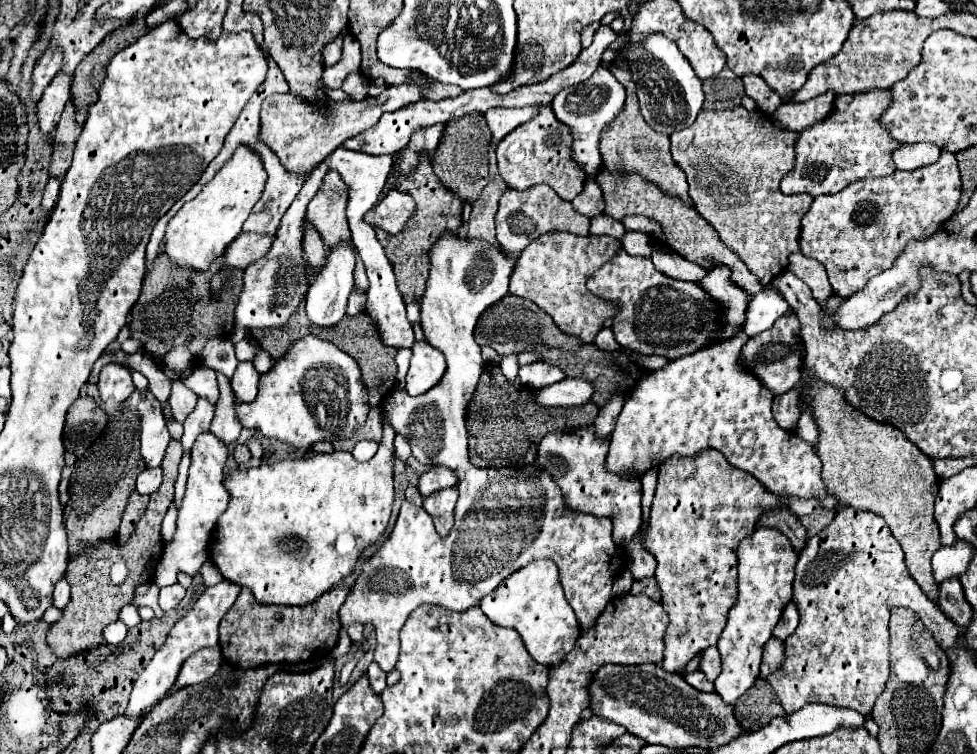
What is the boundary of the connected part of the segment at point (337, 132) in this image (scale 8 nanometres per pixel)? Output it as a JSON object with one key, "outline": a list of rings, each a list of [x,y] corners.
{"outline":[[[412,73],[404,85],[388,87],[378,97],[368,97],[360,103],[344,101],[330,105],[310,105],[302,99],[296,99],[292,93],[286,95],[270,95],[262,105],[262,135],[260,139],[272,147],[272,151],[280,157],[282,165],[294,173],[312,171],[324,157],[328,157],[336,147],[340,147],[346,139],[356,137],[364,129],[370,129],[378,123],[380,115],[386,111],[396,111],[408,103],[416,103],[422,99],[422,91],[430,85],[430,79],[424,73]]]}

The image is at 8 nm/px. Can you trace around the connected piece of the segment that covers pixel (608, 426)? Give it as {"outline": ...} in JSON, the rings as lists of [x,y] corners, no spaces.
{"outline":[[[614,393],[614,397],[608,401],[608,405],[604,405],[594,421],[594,429],[596,429],[596,435],[600,439],[608,437],[616,425],[616,417],[620,415],[622,411],[622,405],[624,405],[624,395],[620,393]]]}

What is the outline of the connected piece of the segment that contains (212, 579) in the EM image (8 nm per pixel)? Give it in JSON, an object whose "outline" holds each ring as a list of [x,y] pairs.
{"outline":[[[208,558],[207,561],[202,565],[200,573],[206,587],[213,586],[218,582],[221,582],[221,579],[223,579],[221,573],[218,572],[216,565],[210,561],[210,558]]]}

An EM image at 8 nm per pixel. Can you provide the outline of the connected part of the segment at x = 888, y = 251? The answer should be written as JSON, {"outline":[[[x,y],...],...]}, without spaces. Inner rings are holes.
{"outline":[[[940,153],[938,161],[914,171],[894,171],[878,179],[860,179],[836,195],[820,195],[802,219],[800,253],[826,267],[834,295],[848,297],[862,289],[868,277],[894,265],[912,237],[932,237],[960,199],[960,173],[952,153]]]}

